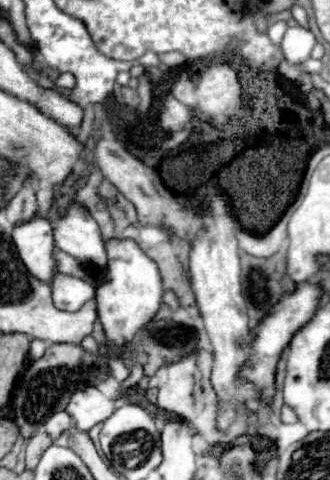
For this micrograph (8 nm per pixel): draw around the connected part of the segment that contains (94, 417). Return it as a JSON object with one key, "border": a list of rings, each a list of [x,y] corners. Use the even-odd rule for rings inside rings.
{"border":[[[86,387],[72,395],[66,413],[72,417],[72,423],[78,427],[78,431],[90,431],[96,423],[106,421],[116,407],[118,401],[104,397],[96,387]]]}

